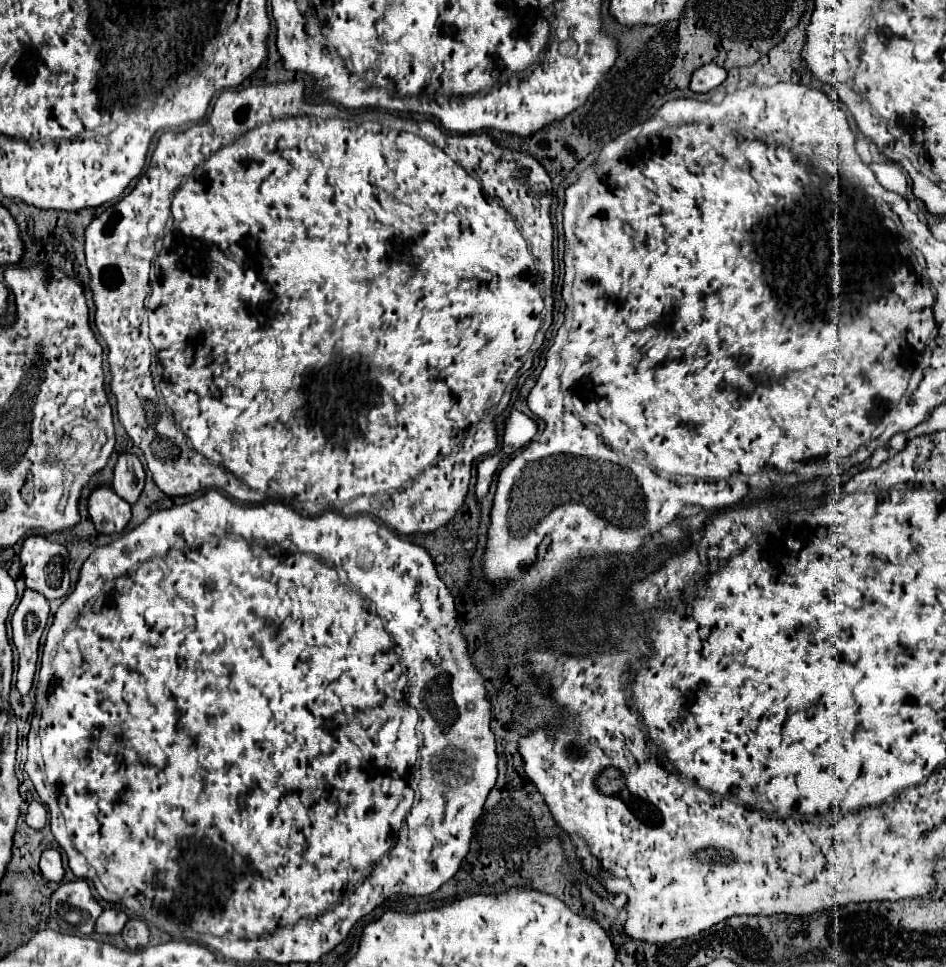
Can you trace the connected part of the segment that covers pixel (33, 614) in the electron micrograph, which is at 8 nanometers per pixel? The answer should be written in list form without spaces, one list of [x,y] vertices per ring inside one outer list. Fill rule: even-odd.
[[[25,590],[21,602],[13,612],[13,644],[19,652],[19,670],[17,670],[17,690],[27,694],[35,676],[39,640],[47,626],[49,618],[49,602],[43,594],[35,590]]]

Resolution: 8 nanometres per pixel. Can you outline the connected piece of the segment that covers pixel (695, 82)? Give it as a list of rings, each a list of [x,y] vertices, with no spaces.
[[[705,64],[701,66],[693,78],[691,78],[691,90],[693,92],[699,92],[699,94],[707,94],[709,90],[717,88],[719,84],[723,84],[727,78],[727,70],[723,70],[721,66],[717,64]]]

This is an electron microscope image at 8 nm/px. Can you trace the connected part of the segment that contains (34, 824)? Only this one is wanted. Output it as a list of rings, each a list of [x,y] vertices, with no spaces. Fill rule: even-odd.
[[[31,802],[29,810],[25,814],[25,822],[33,828],[33,830],[43,830],[47,824],[47,810],[41,802]]]

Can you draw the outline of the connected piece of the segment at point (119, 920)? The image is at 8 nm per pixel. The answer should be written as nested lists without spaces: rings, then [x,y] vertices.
[[[111,908],[111,910],[105,910],[99,916],[99,920],[95,924],[95,932],[99,932],[99,934],[119,934],[123,930],[125,922],[127,922],[127,914],[123,910]]]

